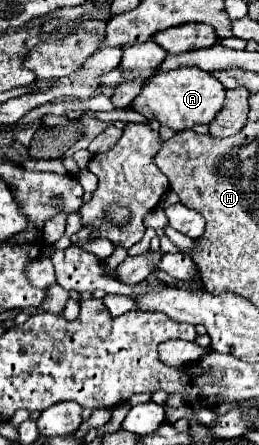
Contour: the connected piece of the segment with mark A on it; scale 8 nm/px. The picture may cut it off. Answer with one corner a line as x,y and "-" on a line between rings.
177,68
153,76
133,100
131,108
143,114
147,120
159,120
173,130
187,130
197,124
209,124
215,120
225,102
225,86
209,72
201,68

